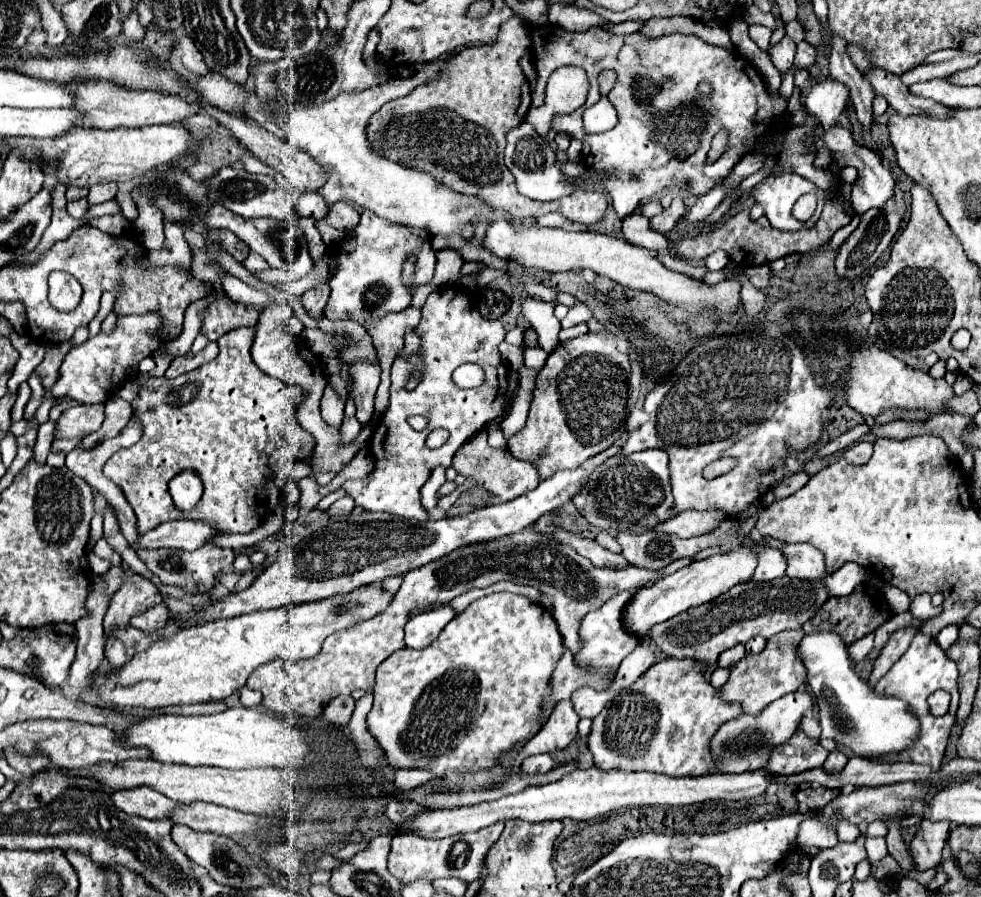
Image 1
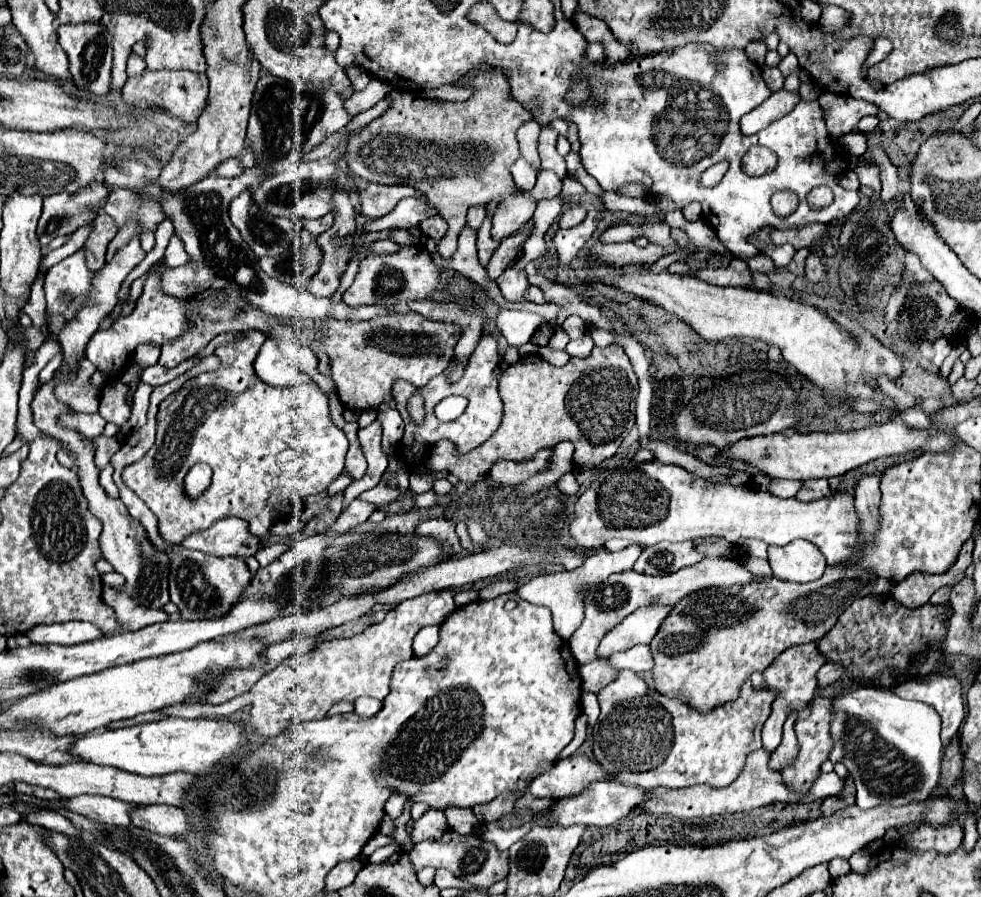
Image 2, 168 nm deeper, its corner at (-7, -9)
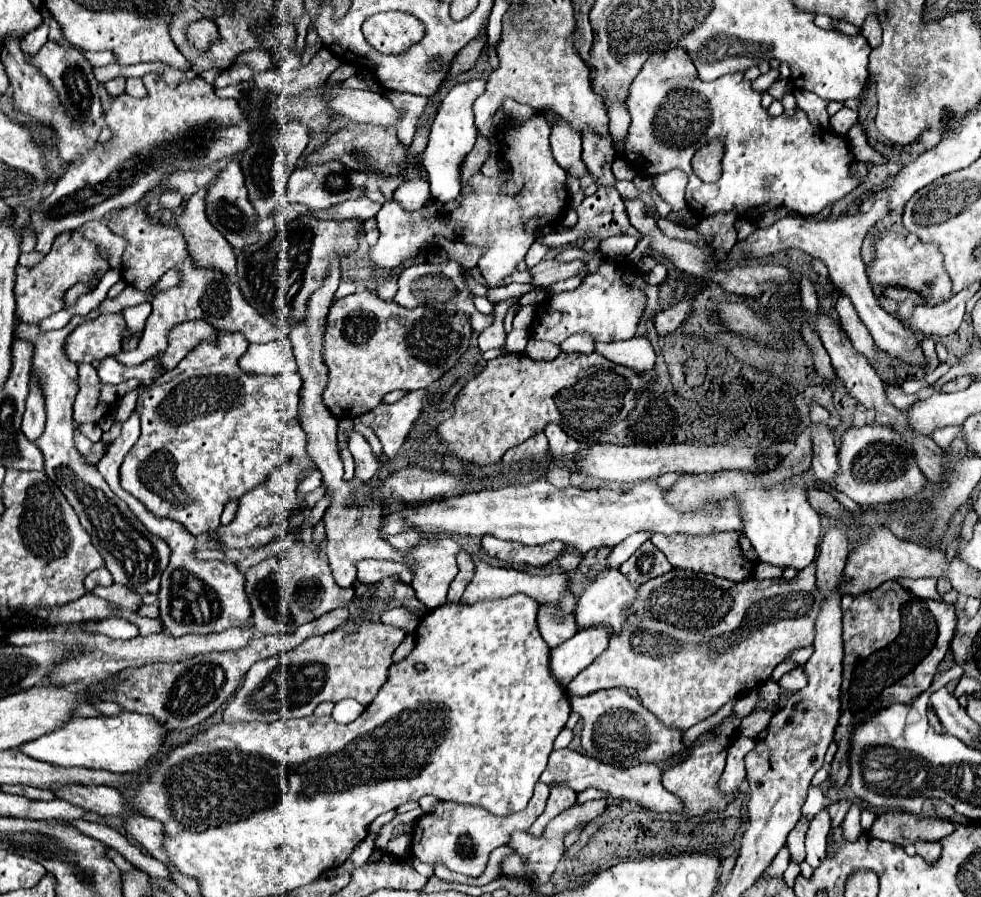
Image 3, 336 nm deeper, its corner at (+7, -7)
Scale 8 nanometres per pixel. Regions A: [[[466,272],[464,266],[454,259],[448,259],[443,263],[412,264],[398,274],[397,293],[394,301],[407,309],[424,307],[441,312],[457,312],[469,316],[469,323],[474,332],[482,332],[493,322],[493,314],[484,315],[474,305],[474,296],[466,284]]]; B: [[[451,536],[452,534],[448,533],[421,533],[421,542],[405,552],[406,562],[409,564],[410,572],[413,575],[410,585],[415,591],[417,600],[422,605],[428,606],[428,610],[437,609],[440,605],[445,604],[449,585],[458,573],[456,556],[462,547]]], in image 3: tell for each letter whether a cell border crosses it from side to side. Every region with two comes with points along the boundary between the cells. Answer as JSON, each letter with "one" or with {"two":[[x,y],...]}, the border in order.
{"A":"one","B":"one"}

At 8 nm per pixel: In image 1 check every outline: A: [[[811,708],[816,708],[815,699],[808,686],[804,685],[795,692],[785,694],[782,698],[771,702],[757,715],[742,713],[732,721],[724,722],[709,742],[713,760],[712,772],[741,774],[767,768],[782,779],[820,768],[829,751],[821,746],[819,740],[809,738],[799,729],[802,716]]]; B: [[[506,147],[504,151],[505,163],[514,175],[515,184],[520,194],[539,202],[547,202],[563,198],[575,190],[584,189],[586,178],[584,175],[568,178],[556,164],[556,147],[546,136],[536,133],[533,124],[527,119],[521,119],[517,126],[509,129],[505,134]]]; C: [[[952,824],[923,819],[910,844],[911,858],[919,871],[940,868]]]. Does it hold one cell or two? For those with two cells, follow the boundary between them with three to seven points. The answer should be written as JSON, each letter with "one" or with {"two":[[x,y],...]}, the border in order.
{"A":{"two":[[799,729],[785,742],[775,746],[770,751],[766,767]]},"B":"one","C":"one"}

